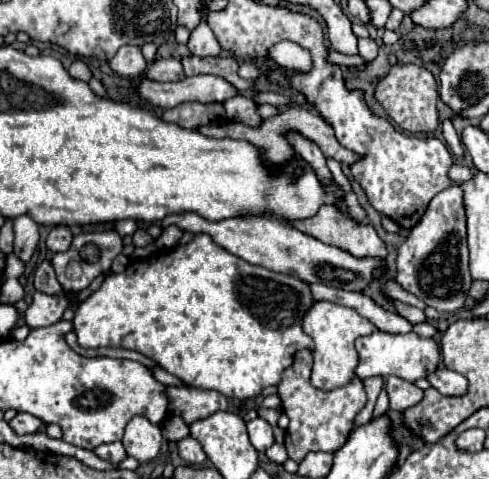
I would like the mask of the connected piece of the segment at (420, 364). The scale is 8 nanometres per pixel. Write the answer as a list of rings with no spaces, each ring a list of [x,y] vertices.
[[[375,330],[371,336],[357,338],[355,342],[357,352],[359,352],[359,366],[357,366],[357,376],[361,380],[371,378],[371,376],[399,376],[409,382],[417,382],[419,378],[427,378],[431,372],[439,368],[439,346],[433,338],[421,338],[415,332],[409,334],[387,334],[381,330]]]

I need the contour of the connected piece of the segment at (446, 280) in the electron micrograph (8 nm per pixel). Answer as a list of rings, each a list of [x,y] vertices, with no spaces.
[[[451,184],[429,202],[421,222],[399,248],[397,284],[439,312],[455,312],[463,308],[471,286],[465,230],[463,190],[459,184]]]

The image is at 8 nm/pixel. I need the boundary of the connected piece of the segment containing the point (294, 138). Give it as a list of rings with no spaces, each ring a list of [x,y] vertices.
[[[285,132],[285,138],[287,138],[289,146],[293,146],[293,150],[313,166],[313,170],[317,172],[317,176],[323,182],[331,182],[331,172],[325,164],[325,156],[323,156],[323,152],[319,150],[319,146],[315,142],[307,140],[305,136],[301,136],[297,132]]]

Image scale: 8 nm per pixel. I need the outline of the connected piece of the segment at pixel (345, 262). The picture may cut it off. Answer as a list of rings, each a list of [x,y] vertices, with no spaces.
[[[183,212],[183,214],[171,214],[165,220],[162,220],[161,227],[179,226],[181,230],[199,234],[205,232],[209,234],[221,248],[225,248],[227,252],[247,260],[249,264],[257,264],[263,266],[267,270],[273,272],[281,272],[281,274],[291,274],[303,282],[319,282],[319,284],[327,284],[333,288],[341,288],[341,290],[351,290],[351,292],[363,292],[373,280],[375,280],[375,270],[383,268],[387,272],[387,264],[381,258],[357,258],[341,248],[335,246],[327,246],[321,240],[307,236],[303,232],[299,232],[297,228],[283,224],[275,218],[261,218],[261,216],[247,216],[247,218],[227,218],[221,222],[209,222],[193,212]]]

